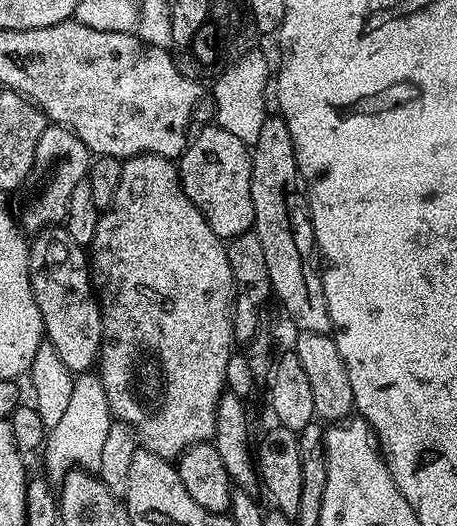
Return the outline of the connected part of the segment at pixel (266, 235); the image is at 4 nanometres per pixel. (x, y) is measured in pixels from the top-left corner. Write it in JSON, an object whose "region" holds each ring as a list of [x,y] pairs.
{"region":[[[272,113],[262,122],[258,139],[250,147],[252,172],[250,173],[250,197],[254,201],[254,230],[262,241],[262,253],[266,257],[266,269],[270,269],[272,294],[275,302],[284,306],[288,319],[300,333],[329,334],[332,331],[330,309],[326,305],[326,293],[321,272],[312,264],[316,239],[312,236],[312,221],[305,196],[296,188],[296,154],[290,141],[286,121]]]}

